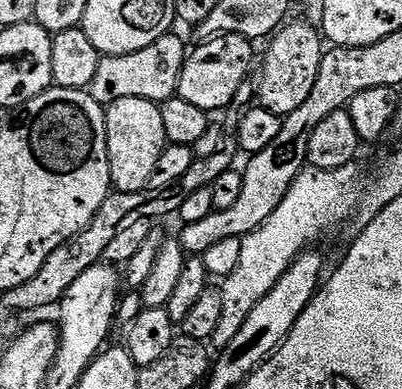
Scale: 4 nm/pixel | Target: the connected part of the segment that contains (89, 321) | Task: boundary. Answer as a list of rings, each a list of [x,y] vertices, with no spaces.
[[[96,261],[81,273],[80,277],[72,283],[67,289],[65,297],[61,300],[58,311],[61,311],[60,317],[60,346],[63,352],[76,350],[76,357],[81,363],[86,363],[97,354],[104,342],[109,331],[110,325],[117,312],[122,291],[122,275],[117,266],[106,261]]]

